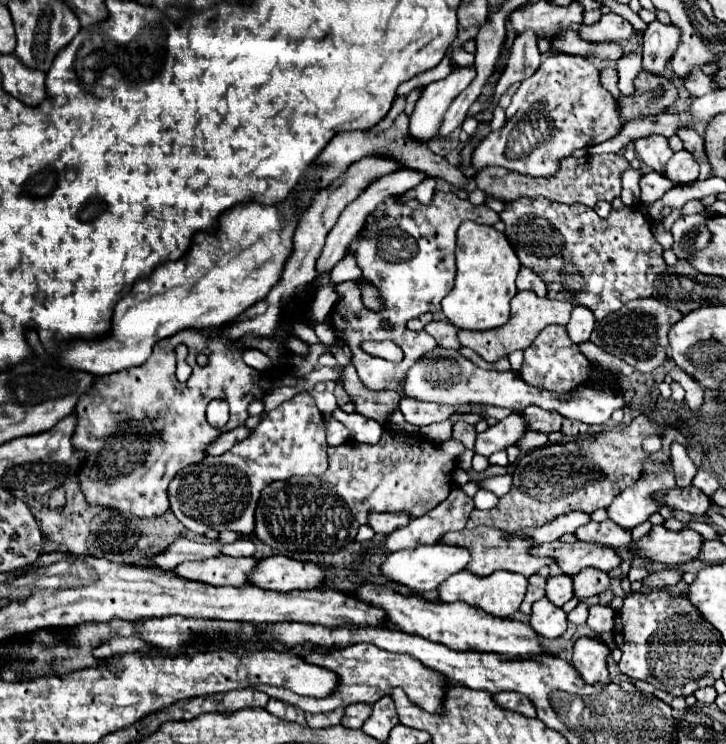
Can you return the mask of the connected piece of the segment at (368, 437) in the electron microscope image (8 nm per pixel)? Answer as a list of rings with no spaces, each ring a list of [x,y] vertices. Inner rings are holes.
[[[335,408],[333,412],[329,412],[329,414],[323,414],[327,420],[339,420],[339,422],[343,422],[345,426],[347,426],[347,430],[351,432],[351,438],[353,440],[357,440],[357,442],[363,442],[363,444],[377,444],[379,440],[381,440],[381,436],[383,436],[383,426],[377,422],[377,420],[373,420],[373,418],[365,418],[365,416],[361,416],[361,414],[357,414],[357,412],[353,412],[353,414],[347,414],[347,412],[343,412],[341,408]]]

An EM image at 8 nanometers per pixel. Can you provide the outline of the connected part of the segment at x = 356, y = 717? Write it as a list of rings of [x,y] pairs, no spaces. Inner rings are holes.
[[[353,704],[353,706],[347,706],[341,724],[347,726],[347,728],[361,728],[363,722],[369,718],[369,714],[371,714],[371,706],[369,704]]]

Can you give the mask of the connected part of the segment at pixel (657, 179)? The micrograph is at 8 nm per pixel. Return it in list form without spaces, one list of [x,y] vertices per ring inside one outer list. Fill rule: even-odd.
[[[657,172],[643,174],[643,178],[641,178],[641,202],[643,204],[655,202],[671,188],[673,188],[673,182],[669,178],[665,178],[665,176],[657,174]]]

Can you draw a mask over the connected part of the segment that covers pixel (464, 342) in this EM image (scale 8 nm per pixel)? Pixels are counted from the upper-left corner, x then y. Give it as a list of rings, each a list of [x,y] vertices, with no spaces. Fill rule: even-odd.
[[[517,292],[517,296],[511,300],[511,318],[507,324],[501,328],[493,330],[483,330],[483,332],[471,332],[471,330],[459,330],[457,338],[461,346],[467,346],[475,350],[481,358],[487,362],[495,362],[503,356],[509,356],[515,350],[525,350],[531,346],[531,342],[537,338],[537,334],[551,324],[565,326],[569,322],[569,314],[573,310],[571,302],[559,302],[559,300],[549,300],[549,298],[539,298],[535,292]]]

